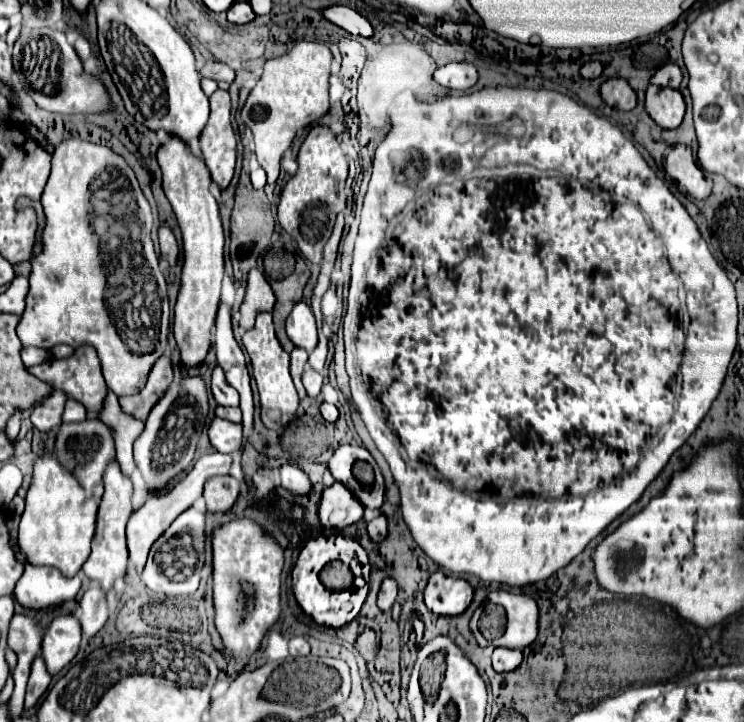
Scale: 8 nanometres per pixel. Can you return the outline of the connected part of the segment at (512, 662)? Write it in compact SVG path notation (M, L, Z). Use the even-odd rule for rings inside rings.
M497 647L493 651L493 669L497 673L509 673L515 671L521 665L521 651L519 649L503 649Z

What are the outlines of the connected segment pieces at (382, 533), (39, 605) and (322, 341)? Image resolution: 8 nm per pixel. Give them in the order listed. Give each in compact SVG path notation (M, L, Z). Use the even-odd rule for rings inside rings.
M379 515L373 521L369 521L367 523L367 533L369 533L373 543L381 543L387 537L387 519L385 519L385 515Z
M27 565L15 585L15 599L29 611L47 609L75 599L81 588L81 577L63 577L59 569L47 565Z
M319 331L319 343L317 343L317 347L311 351L311 355L309 355L309 365L311 365L315 371L323 371L323 367L325 367L325 357L327 357L327 337Z

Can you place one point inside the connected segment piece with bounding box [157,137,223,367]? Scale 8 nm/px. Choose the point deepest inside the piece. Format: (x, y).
(186, 179)

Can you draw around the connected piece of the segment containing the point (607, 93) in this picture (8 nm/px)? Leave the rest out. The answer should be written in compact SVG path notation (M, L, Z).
M619 77L607 79L601 85L601 97L609 107L623 109L623 111L631 111L637 103L635 91L629 87L629 83L625 79L619 79Z

